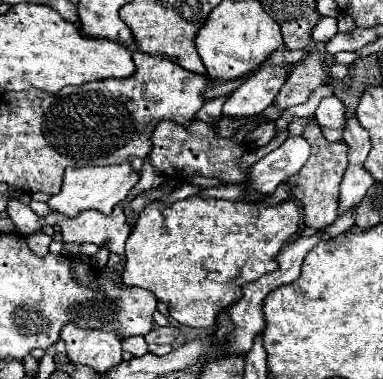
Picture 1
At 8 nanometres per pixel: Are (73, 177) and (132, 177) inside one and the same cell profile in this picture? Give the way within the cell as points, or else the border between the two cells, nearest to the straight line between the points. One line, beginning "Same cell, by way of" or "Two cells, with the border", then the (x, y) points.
Same cell, by way of (74, 175)

